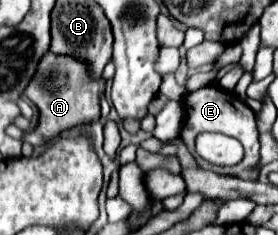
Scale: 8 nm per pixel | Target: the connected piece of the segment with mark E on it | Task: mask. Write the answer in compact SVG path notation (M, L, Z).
M205 86L201 90L185 94L183 108L185 108L185 122L183 122L183 128L181 128L181 140L185 142L185 146L189 148L189 152L193 156L195 156L195 136L199 132L221 132L225 136L233 136L241 142L241 146L245 150L243 160L235 166L215 166L215 164L209 164L207 160L195 156L195 162L203 170L211 170L211 172L217 172L217 174L235 174L237 178L243 178L243 180L259 176L259 172L253 170L253 166L259 160L259 132L257 132L257 126L255 126L255 114L245 102L239 100L239 96L235 92L227 92L219 86Z

